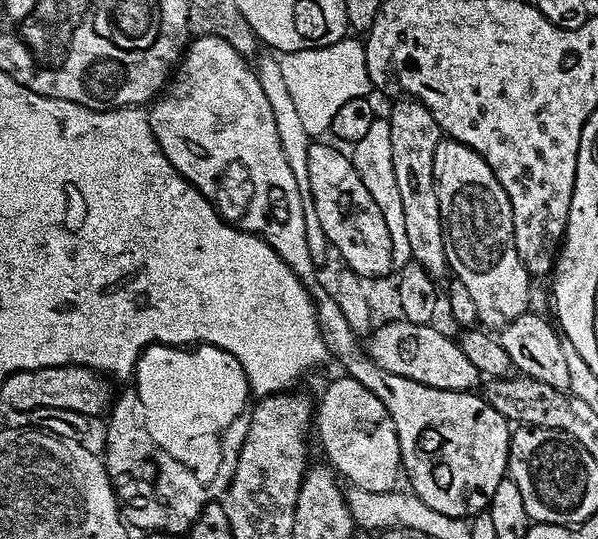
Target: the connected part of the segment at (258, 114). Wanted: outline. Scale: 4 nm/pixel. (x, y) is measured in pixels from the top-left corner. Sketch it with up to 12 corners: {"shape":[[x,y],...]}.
{"shape":[[194,37],[149,106],[168,163],[309,287],[325,352],[388,407],[413,493],[470,519],[511,422],[392,375],[322,285],[251,62]]}

